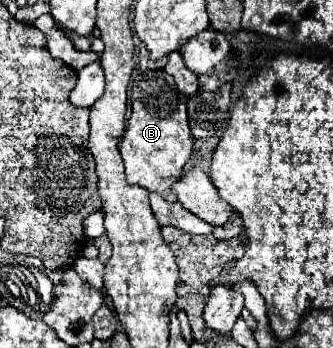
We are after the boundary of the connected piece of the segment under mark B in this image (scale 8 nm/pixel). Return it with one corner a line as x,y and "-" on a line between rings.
164,70
142,72
138,76
148,76
132,84
132,116
128,120
128,130
120,142
120,154
126,168
128,184
138,184
148,192
156,192
170,200
174,194
170,186
182,176
182,168
188,162
194,146
194,138
188,126
186,96
176,90
174,78

